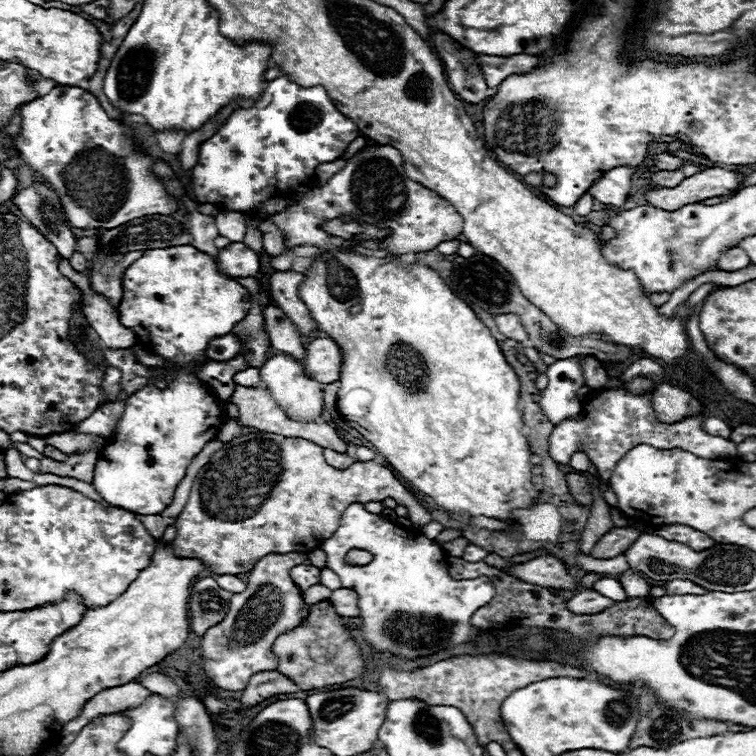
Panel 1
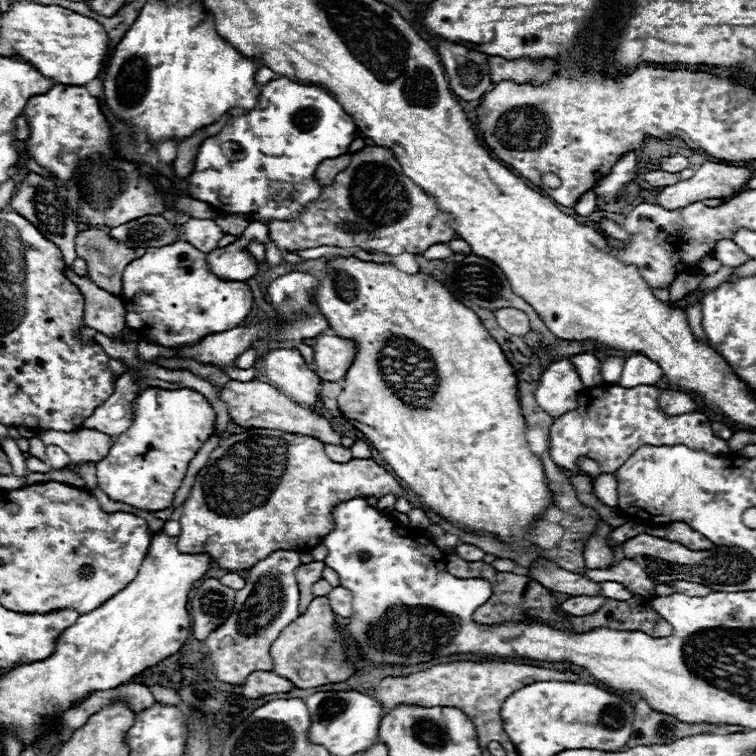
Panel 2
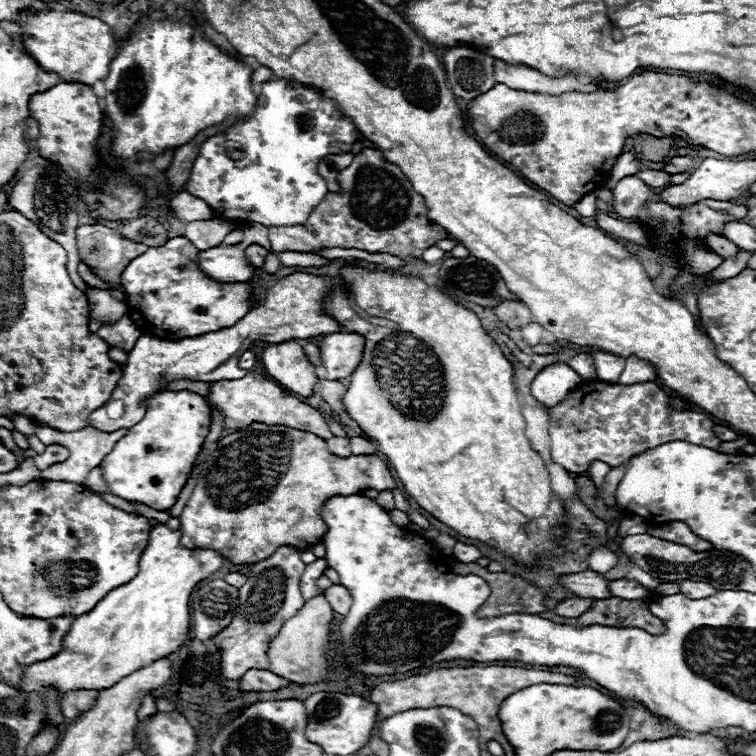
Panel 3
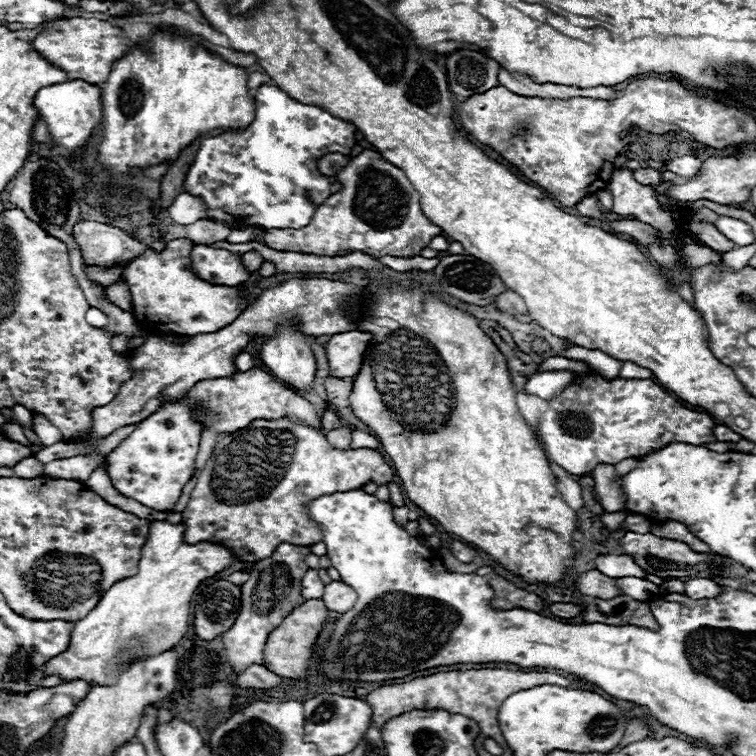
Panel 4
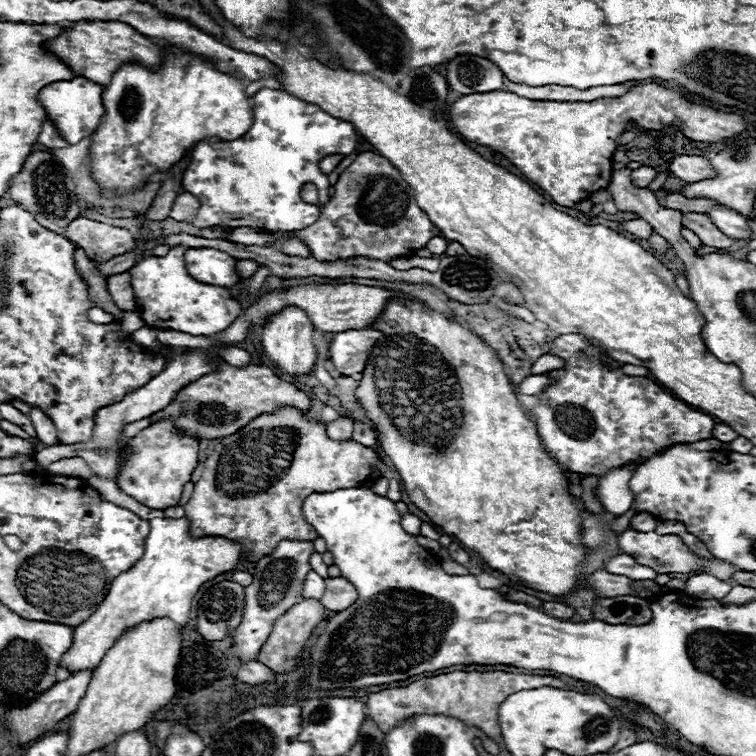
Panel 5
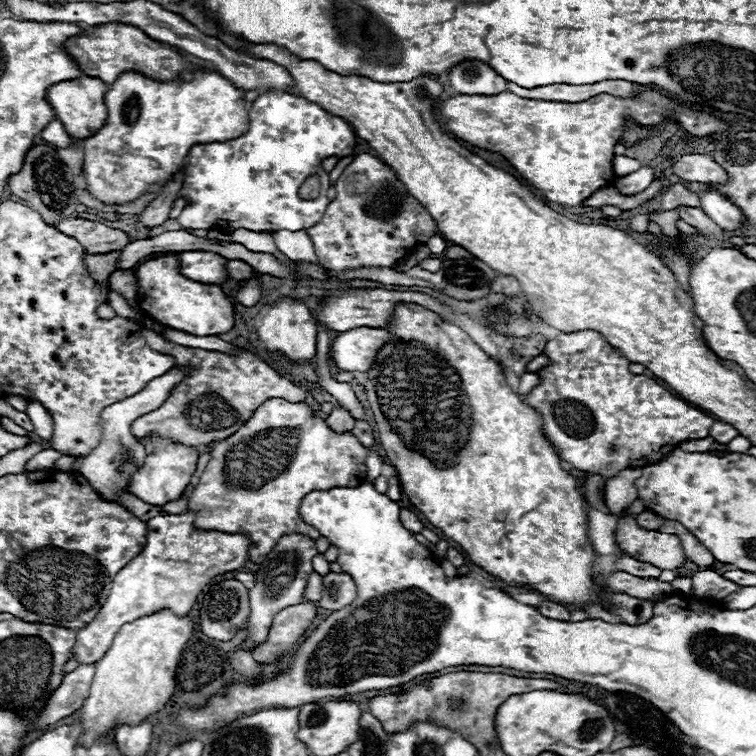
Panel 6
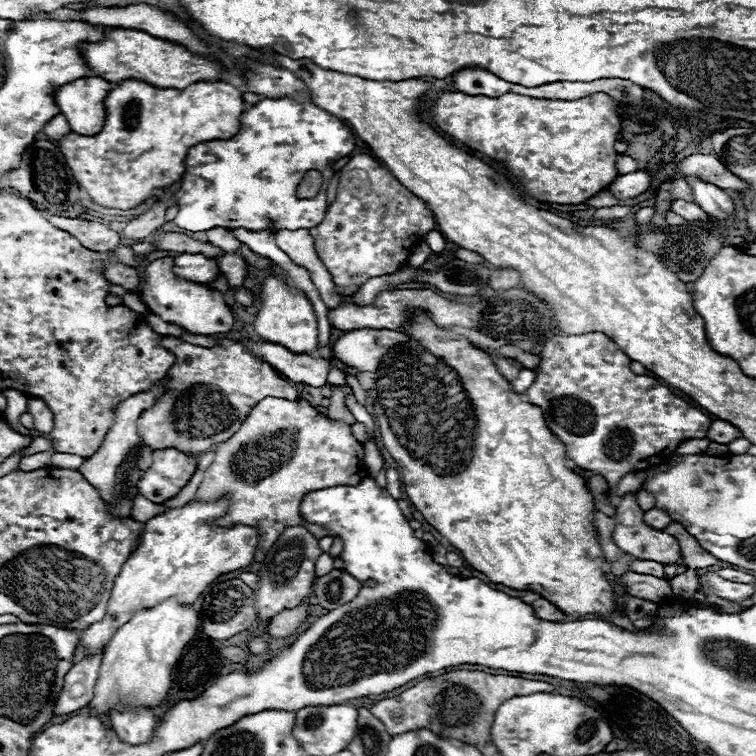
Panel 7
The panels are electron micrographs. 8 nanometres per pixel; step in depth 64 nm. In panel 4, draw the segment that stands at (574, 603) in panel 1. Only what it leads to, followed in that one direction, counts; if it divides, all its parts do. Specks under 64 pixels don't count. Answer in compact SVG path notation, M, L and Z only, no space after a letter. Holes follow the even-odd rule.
M556 602L556 604L550 604L548 610L554 614L554 616L560 616L560 618L574 618L580 614L580 606L576 604L562 604L562 602Z

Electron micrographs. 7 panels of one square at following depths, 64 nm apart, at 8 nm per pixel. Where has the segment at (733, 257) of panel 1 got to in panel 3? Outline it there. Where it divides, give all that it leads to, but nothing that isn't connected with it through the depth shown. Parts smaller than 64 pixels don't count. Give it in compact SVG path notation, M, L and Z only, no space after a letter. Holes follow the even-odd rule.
M712 232L706 236L706 246L708 246L712 252L716 252L716 254L720 254L720 256L724 256L724 258L734 256L734 254L738 252L738 246L736 246L736 244L732 244L732 242L726 240L724 236L716 236L716 234L712 234Z

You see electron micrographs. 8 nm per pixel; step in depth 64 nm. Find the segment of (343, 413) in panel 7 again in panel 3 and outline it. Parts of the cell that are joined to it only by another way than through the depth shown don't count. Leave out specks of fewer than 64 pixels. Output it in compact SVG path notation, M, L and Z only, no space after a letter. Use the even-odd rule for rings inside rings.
M332 436L328 440L328 448L330 452L334 452L336 456L350 456L350 438L340 438L340 436Z

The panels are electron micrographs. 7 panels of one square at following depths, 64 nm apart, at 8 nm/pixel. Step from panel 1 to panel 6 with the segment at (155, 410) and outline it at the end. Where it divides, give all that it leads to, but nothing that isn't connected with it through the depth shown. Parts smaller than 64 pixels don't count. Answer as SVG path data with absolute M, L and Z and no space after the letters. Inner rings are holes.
M142 440L142 444L146 446L146 460L142 464L142 468L138 468L138 472L134 474L134 480L130 484L130 492L134 496L138 496L140 500L154 504L154 506L164 506L170 500L178 500L184 492L184 488L190 484L190 478L196 470L196 462L198 462L198 450L190 448L190 446L182 446L182 444L174 444L170 440Z

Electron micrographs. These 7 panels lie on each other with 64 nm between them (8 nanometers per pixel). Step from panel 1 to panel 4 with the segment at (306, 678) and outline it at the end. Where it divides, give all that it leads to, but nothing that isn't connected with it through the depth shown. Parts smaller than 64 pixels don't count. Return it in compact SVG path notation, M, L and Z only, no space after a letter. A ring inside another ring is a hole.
M322 598L318 600L306 600L304 604L296 606L280 626L274 628L274 632L268 636L266 648L264 648L264 664L278 676L286 678L300 678L306 674L306 668L310 664L310 654L314 648L314 642L322 630L322 624L328 618L328 608L324 606Z

